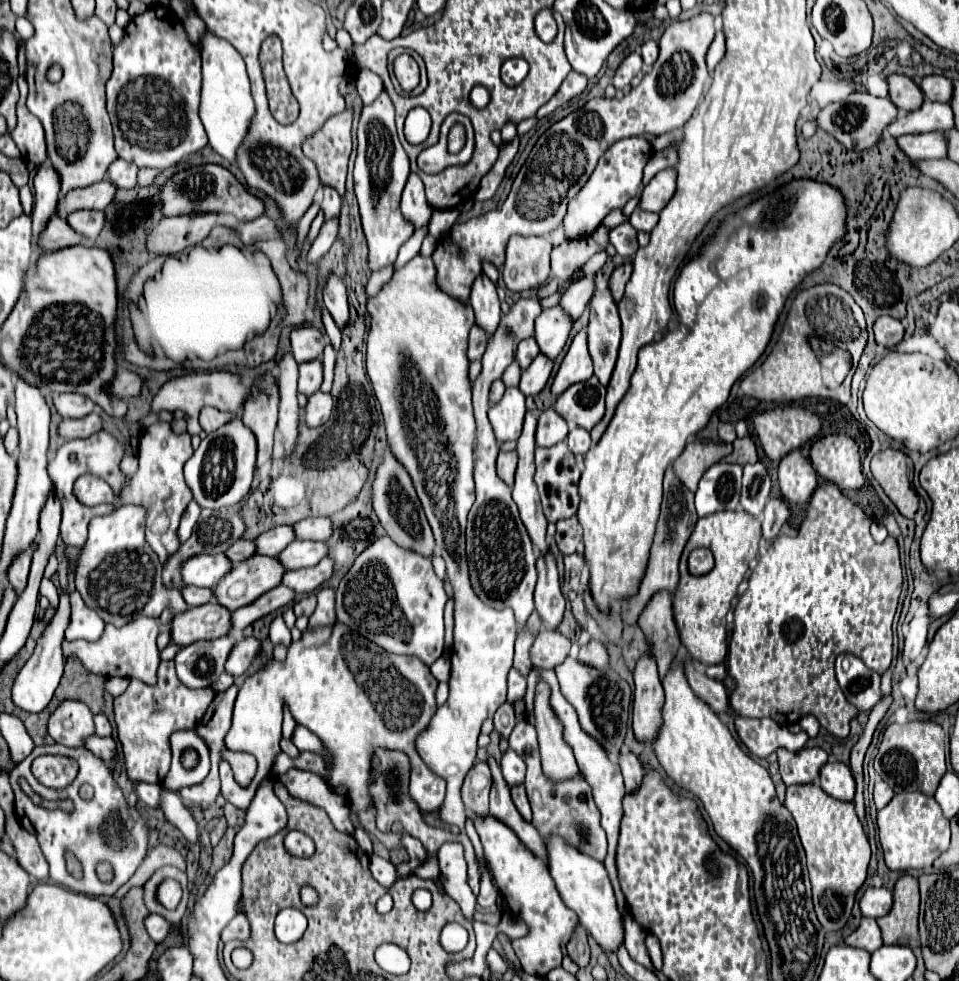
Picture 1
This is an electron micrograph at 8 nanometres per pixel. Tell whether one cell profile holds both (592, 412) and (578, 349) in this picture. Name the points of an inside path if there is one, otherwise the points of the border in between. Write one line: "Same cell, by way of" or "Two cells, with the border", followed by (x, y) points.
Two cells, with the border (556, 397), (570, 386), (576, 384), (576, 382), (585, 382), (593, 375)

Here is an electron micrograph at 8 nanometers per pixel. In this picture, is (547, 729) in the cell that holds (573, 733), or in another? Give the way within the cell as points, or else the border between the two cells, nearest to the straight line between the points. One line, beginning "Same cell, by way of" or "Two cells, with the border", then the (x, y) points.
Two cells, with the border (550, 690), (550, 706), (558, 722), (562, 723), (563, 739), (573, 750), (574, 758), (578, 763), (579, 773)

